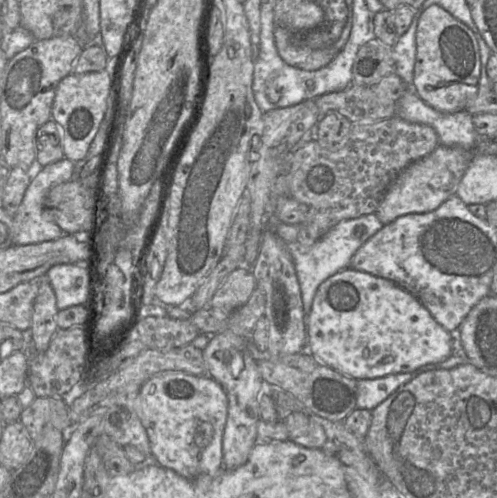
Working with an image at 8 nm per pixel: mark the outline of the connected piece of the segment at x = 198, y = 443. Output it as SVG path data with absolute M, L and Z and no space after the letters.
M164 371L148 379L134 401L134 411L145 428L150 454L162 467L186 479L200 474L219 475L223 465L223 435L228 417L228 397L209 375Z

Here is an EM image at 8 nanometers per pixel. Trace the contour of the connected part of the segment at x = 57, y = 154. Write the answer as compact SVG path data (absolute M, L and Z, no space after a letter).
M52 119L40 126L36 133L36 161L41 167L64 158L62 131Z

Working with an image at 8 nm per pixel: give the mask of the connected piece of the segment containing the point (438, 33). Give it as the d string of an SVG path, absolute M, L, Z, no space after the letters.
M439 5L424 9L416 31L416 63L411 85L415 93L437 111L463 111L478 94L480 73L480 48L473 31Z

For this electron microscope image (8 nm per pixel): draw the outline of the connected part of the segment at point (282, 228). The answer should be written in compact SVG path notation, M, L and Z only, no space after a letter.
M375 213L367 214L355 219L348 219L341 221L337 225L335 225L326 235L324 235L321 239L316 241L312 246L305 247L298 243L297 237L299 232L299 224L286 224L283 222L277 222L274 225L274 232L278 236L280 240L286 243L287 249L293 259L296 274L298 277L298 281L300 284L302 301L303 301L303 309L305 313L305 322L307 328L307 342L308 342L308 316L310 314L312 303L316 294L316 291L321 283L323 283L326 279L338 273L339 271L350 268L350 261L357 250L372 236L374 236L379 230L383 228L384 224L379 220Z

